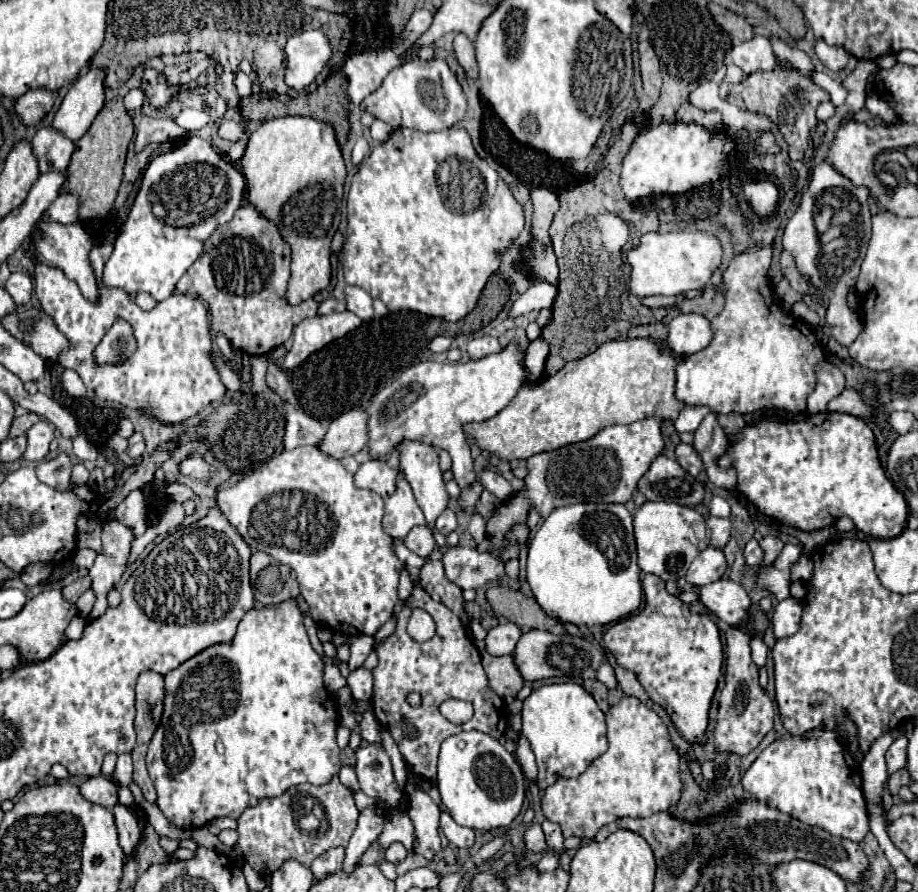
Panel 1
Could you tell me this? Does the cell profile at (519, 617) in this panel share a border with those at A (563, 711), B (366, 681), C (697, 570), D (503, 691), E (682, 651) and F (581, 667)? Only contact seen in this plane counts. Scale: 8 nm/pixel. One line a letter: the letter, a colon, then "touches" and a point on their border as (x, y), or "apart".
A: apart
B: apart
C: apart
D: apart
E: apart
F: touches (544, 630)

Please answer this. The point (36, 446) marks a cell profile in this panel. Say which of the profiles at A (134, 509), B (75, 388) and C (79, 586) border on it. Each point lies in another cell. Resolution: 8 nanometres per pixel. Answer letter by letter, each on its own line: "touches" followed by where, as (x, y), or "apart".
A: apart
B: apart
C: apart

